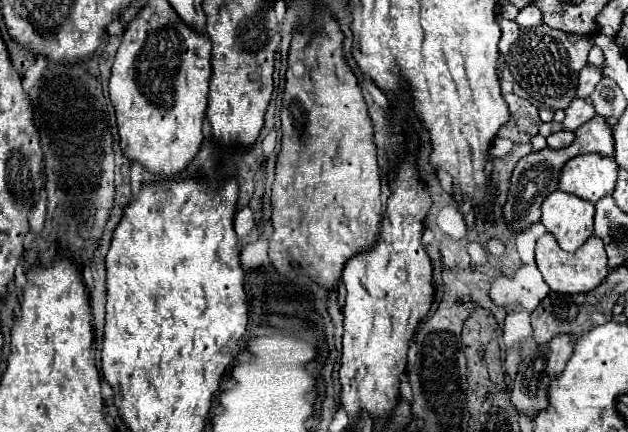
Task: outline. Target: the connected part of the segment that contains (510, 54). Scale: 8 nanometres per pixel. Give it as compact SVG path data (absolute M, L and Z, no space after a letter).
M499 20L501 40L499 50L503 54L505 66L513 74L515 82L539 104L549 110L565 110L577 92L577 76L587 64L587 54L593 46L595 36L575 36L557 32L545 24L533 28L519 28L513 20Z

